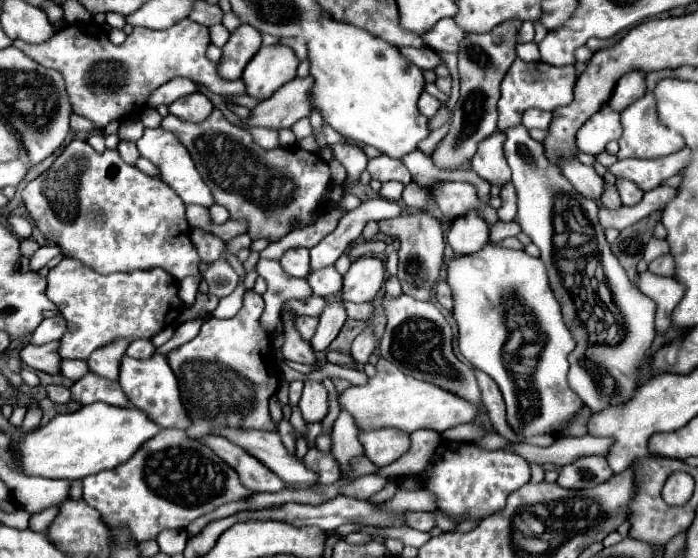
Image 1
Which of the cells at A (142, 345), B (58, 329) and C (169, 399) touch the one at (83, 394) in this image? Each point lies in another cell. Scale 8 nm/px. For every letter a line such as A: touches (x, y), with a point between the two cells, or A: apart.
A: apart
B: apart
C: touches (124, 393)

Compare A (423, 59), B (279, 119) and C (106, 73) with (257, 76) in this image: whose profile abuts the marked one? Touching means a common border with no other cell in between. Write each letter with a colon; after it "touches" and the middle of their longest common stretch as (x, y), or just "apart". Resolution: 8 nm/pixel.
A: apart
B: touches (277, 89)
C: touches (244, 85)

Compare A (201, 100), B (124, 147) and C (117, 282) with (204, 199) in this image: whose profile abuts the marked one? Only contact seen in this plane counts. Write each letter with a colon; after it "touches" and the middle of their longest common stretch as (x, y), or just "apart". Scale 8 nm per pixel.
A: apart
B: touches (137, 149)
C: apart

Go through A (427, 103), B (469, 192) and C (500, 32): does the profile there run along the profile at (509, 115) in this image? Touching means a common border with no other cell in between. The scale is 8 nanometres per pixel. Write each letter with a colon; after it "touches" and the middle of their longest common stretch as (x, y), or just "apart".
A: apart
B: apart
C: touches (500, 94)

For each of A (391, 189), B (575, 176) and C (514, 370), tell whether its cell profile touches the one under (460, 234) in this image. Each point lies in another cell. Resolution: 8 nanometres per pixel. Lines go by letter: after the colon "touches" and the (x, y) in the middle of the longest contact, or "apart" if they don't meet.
A: apart
B: apart
C: touches (474, 252)

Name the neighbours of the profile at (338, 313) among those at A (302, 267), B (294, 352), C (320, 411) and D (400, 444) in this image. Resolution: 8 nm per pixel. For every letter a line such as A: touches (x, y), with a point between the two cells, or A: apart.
A: apart
B: touches (311, 347)
C: apart
D: apart

